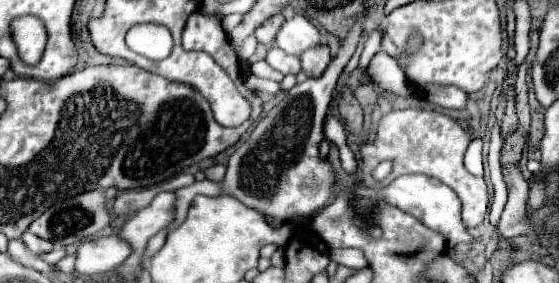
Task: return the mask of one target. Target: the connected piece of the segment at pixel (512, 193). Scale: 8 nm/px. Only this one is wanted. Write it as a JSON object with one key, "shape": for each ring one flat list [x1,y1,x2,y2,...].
{"shape":[[503,169,505,183,509,187,509,201,501,213,497,231,503,239,529,235,533,231,531,223,525,221,525,189,527,181,521,175,521,169]]}

